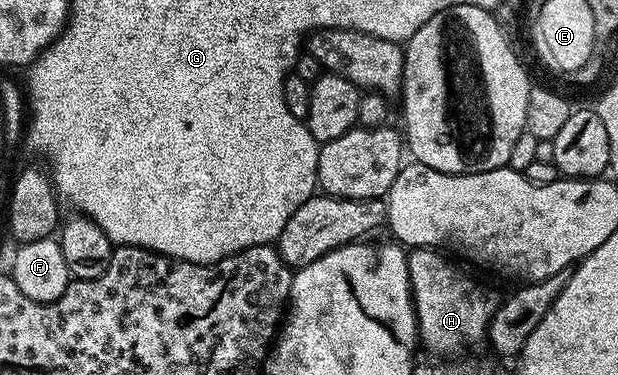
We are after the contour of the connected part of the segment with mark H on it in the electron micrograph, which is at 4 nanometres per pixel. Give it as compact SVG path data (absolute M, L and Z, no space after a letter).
M416 247L405 256L406 268L410 271L410 289L412 292L412 311L416 316L416 335L434 355L454 355L473 343L487 338L490 322L500 304L500 295L481 287L466 271L461 271L441 250L433 247Z

